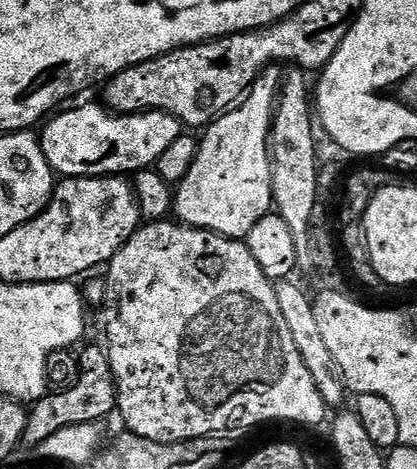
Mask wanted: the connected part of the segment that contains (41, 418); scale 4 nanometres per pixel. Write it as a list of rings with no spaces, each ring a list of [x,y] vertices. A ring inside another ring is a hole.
[[[92,344],[82,352],[82,367],[78,386],[70,390],[49,391],[41,400],[35,401],[28,408],[28,421],[24,431],[23,443],[38,446],[50,438],[50,434],[58,434],[58,430],[66,430],[66,426],[79,424],[95,424],[104,422],[108,415],[115,413],[116,407],[116,379],[108,361],[107,351],[96,344]]]

